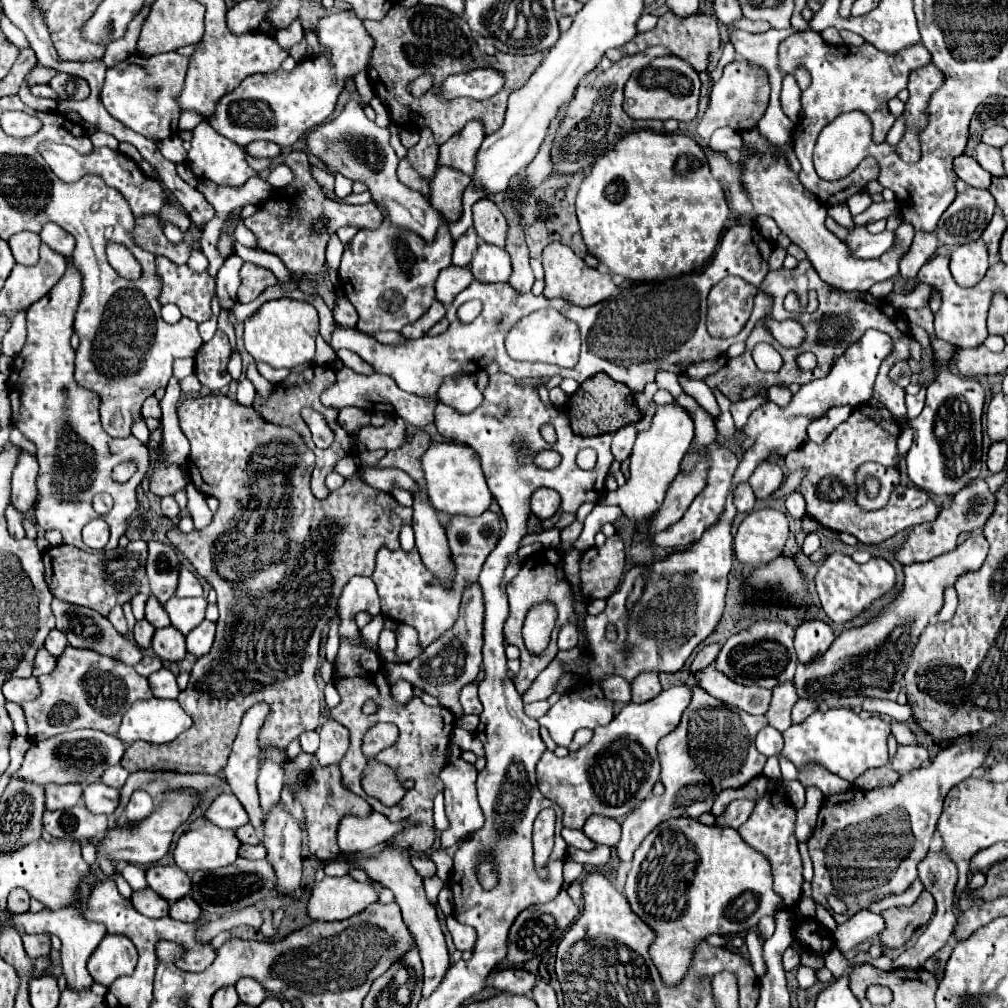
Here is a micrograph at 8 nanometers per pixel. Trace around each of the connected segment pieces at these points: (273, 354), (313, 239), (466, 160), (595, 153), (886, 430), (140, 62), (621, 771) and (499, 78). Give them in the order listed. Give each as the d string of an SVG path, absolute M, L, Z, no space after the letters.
M279 298L265 302L253 316L245 320L245 348L257 360L273 368L295 368L315 356L315 338L319 334L317 310L293 298Z
M293 150L285 156L285 164L293 172L293 182L285 188L275 188L271 198L259 204L257 212L243 220L243 224L257 236L259 248L271 254L277 254L287 270L291 272L289 282L279 282L283 290L297 290L297 284L307 274L317 274L325 264L325 248L329 238L341 226L355 226L355 228L379 228L383 222L381 210L369 202L365 206L351 206L337 200L329 200L319 182L313 178L311 162L307 152Z
M469 120L461 132L453 134L445 144L441 144L439 164L453 166L465 174L473 174L475 154L483 138L485 130L481 120Z
M651 46L645 52L625 56L619 62L613 62L613 66L609 70L599 70L599 68L593 70L579 84L577 94L575 94L573 102L569 104L565 118L557 124L553 146L551 146L551 162L553 162L557 174L575 174L575 172L591 168L593 162L599 156L603 156L603 152L613 148L613 144L617 144L617 140L621 140L625 134L629 134L633 130L653 130L653 132L663 130L663 122L659 122L659 120L639 122L639 120L629 118L623 112L621 104L623 104L623 86L629 80L631 72L647 66L649 60L653 60L657 56L669 56L669 54L671 52L665 46Z
M869 404L857 406L851 416L843 422L843 428L835 428L831 436L823 444L807 442L801 448L790 452L785 457L785 463L790 470L790 465L807 466L809 474L803 478L797 492L807 502L807 516L817 520L821 526L835 530L835 532L847 532L855 536L863 544L881 544L883 540L891 538L903 528L917 526L923 522L931 522L937 518L937 506L933 500L929 500L929 494L911 486L897 486L893 490L889 504L875 512L863 512L853 502L853 474L855 468L861 462L877 462L877 464L895 464L895 452L897 452L897 438L901 434L901 428L897 422L881 422L881 416L875 408Z
M177 52L155 54L155 56L131 54L127 60L107 70L101 102L113 118L117 118L123 126L143 134L145 138L151 138L151 140L169 138L179 132L177 120L181 110L175 102L175 96L181 90L181 84L183 84L181 80L185 78L187 66L189 66L189 58Z
M691 676L691 684L685 682L663 690L645 704L629 702L607 726L595 728L593 740L587 746L569 752L565 758L557 758L551 750L543 752L537 764L539 790L545 798L561 806L565 828L581 828L591 814L623 818L643 802L659 780L657 744L677 728L681 712L689 706L693 688L701 688L695 676Z
M475 68L463 74L453 74L445 78L439 96L449 102L457 96L469 96L475 100L487 100L503 90L505 78L495 68Z

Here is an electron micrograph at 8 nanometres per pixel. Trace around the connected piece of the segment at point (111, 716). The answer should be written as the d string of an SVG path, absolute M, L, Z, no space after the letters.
M73 646L65 648L65 652L57 658L57 668L51 674L41 676L39 684L41 696L21 704L27 716L29 736L33 740L47 740L49 736L77 728L97 728L115 734L121 726L121 716L131 708L133 702L153 698L147 678L139 676L131 666L127 668L115 658L97 656L93 650L81 650Z

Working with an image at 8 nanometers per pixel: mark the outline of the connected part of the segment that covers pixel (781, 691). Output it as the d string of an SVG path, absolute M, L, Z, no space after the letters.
M785 682L785 684L779 684L777 688L773 688L771 704L769 704L769 710L765 714L769 726L777 728L779 732L787 730L791 726L791 718L789 718L791 708L797 700L799 700L799 696L795 694L793 682Z

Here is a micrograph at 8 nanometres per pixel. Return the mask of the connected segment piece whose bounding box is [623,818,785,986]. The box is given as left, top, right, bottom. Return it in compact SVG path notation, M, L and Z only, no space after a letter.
M693 818L667 820L643 840L635 850L623 894L633 912L657 932L657 942L651 944L649 952L661 978L669 986L681 982L691 964L693 944L707 934L739 934L755 928L763 916L775 916L785 910L785 904L781 904L781 898L773 892L769 860L765 860L755 848L749 848L737 830L705 826Z

